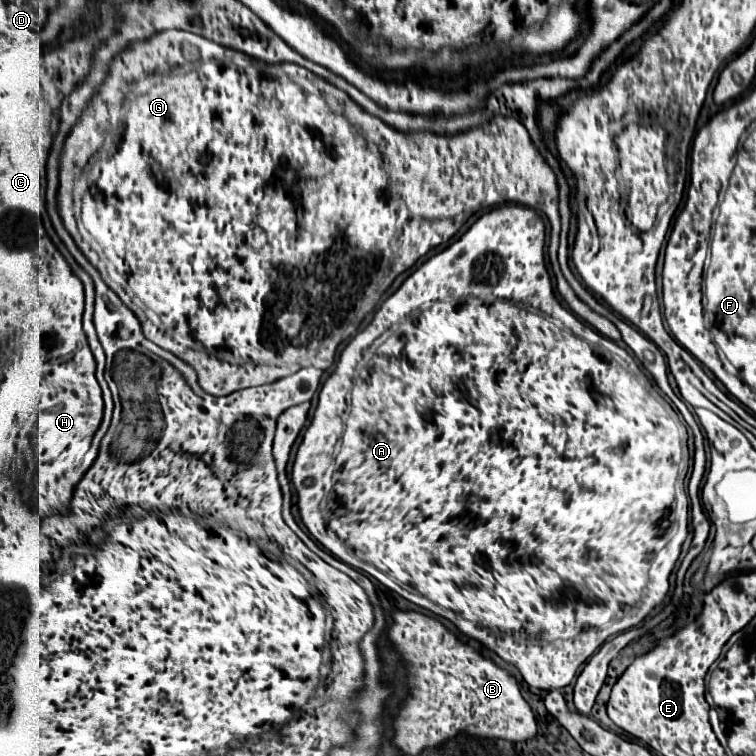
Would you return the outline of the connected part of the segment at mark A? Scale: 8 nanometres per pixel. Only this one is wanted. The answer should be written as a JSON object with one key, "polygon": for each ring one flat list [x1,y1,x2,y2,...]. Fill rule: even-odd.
{"polygon":[[501,205,501,207,495,207,489,213,481,215,455,243,451,243,447,249,443,249,441,253,437,253,431,259,427,259,417,271,413,271,401,283,401,287,395,293,389,295,383,301,381,301,381,296,374,311,371,311,374,312,372,321,364,329,360,330,351,339,351,343,343,349,335,371,323,383,313,421,311,421,311,425,307,427,307,431,303,435,303,443,299,445,299,451,297,451,290,476,292,486,295,487,295,491,299,495,299,503,297,505,299,505,299,513,301,513,303,525,309,529,313,539,319,541,331,555,335,555,337,559,345,561,347,565,351,565,351,567,355,567,359,571,369,573,371,577,381,581,387,589,399,593,407,601,415,603,415,605,419,605,419,607,423,607,423,609,427,609,427,611,431,611,431,613,435,613,439,617,447,617,451,623,457,625,457,629,461,633,465,633,471,639,477,639,487,649,495,651,503,661,515,665,519,669,523,681,529,687,541,689,541,691,551,691,551,689,561,689,565,685,571,685,577,679,581,665,611,635,617,635,617,633,621,633,625,629,637,627,663,601,665,593,669,591,669,575,671,575,671,571,673,571,673,567,675,567,675,563,679,559,681,545,683,545,683,541,687,537,689,498,684,486,684,479,688,471,690,456,687,446,687,429,680,413,667,403,659,391,656,391,651,379,641,370,641,366,635,358,624,348,615,345,611,339,601,337,596,330,578,319,570,310,565,309,557,301,557,297,553,295,551,277,549,277,547,267,545,267,543,247,545,247,545,225,543,225,543,219,537,215,537,211,531,209,531,207,525,207,525,205],[333,491,337,493,337,507,332,510,331,506,335,502,336,496],[341,541,345,541,345,545,349,545,353,551,347,549]]}

